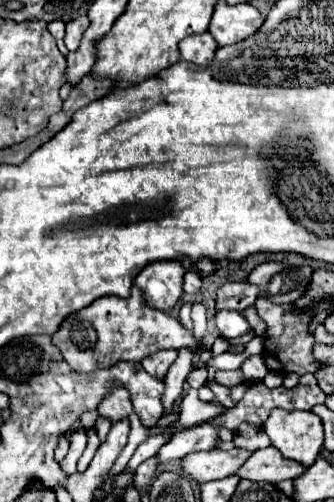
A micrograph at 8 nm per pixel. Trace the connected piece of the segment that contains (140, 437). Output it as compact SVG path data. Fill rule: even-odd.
M132 413L132 417L128 417L130 419L130 437L128 437L128 445L122 449L122 453L120 453L120 457L116 459L116 463L114 463L114 467L112 467L112 471L104 477L104 481L108 479L108 477L112 477L112 475L116 475L116 473L120 473L124 467L126 467L126 463L130 461L130 457L134 455L134 451L136 451L136 447L140 445L140 443L144 443L144 439L148 439L150 437L150 433L148 433L148 429L144 429L142 427L142 423L138 421L138 417L136 417L136 413Z

